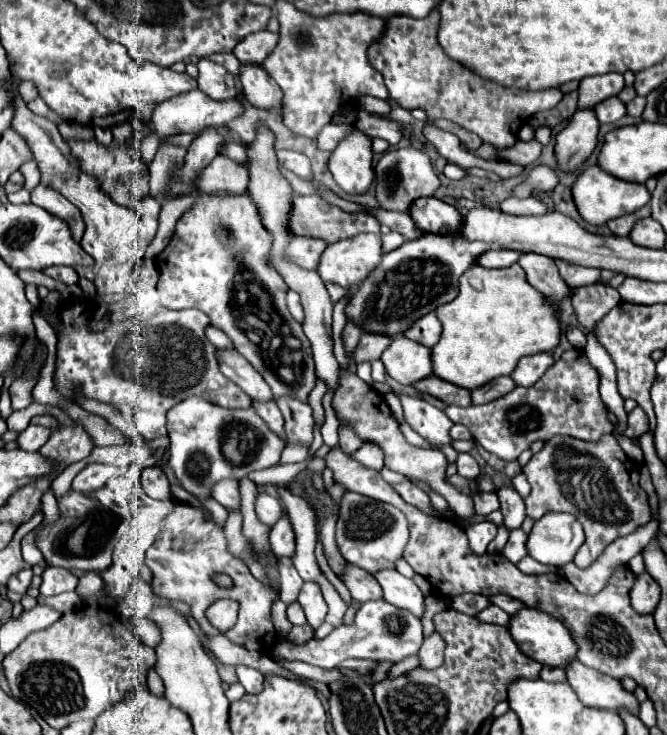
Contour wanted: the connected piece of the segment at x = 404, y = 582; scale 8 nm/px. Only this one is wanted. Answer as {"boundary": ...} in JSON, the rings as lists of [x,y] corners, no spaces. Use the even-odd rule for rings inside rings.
{"boundary":[[[396,570],[378,572],[374,576],[384,590],[384,600],[386,602],[390,602],[396,608],[404,608],[404,610],[412,612],[416,618],[424,616],[424,612],[426,612],[424,594],[420,592],[420,588],[410,578],[404,578]]]}

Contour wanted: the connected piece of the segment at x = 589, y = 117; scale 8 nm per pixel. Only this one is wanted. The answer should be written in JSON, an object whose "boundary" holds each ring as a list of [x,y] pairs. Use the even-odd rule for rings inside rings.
{"boundary":[[[592,108],[578,110],[556,136],[556,158],[562,170],[576,170],[598,144],[600,122]]]}

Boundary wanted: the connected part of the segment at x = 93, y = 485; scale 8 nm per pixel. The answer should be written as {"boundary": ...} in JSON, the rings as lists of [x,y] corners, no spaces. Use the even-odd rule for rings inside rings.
{"boundary":[[[88,464],[84,470],[78,472],[78,476],[74,478],[72,482],[72,490],[80,492],[80,494],[92,494],[96,490],[100,490],[106,480],[110,478],[112,474],[112,468],[108,470],[106,466],[102,464]]]}

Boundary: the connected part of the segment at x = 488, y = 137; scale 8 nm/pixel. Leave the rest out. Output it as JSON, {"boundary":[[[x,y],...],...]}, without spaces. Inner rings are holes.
{"boundary":[[[436,10],[422,20],[408,16],[392,16],[386,22],[386,32],[382,40],[372,44],[372,48],[368,50],[372,66],[384,76],[390,98],[402,108],[422,108],[432,120],[452,120],[464,130],[478,134],[482,142],[490,142],[494,148],[500,150],[516,144],[516,132],[520,128],[522,118],[520,112],[550,110],[556,106],[556,102],[562,100],[560,88],[528,92],[504,88],[480,76],[472,76],[472,72],[460,68],[460,64],[456,64],[454,60],[448,60],[440,44],[436,44],[438,22],[440,16],[436,16]]]}

